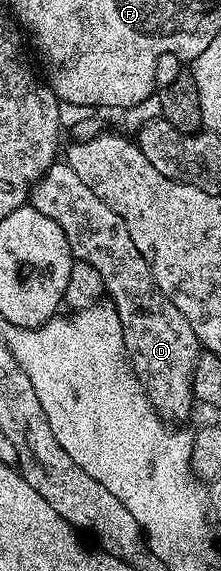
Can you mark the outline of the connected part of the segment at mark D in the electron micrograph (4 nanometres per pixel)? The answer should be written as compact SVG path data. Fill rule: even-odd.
M64 161L54 162L30 188L28 203L64 229L70 254L77 262L92 265L92 269L100 273L105 294L120 317L126 357L154 412L168 425L185 424L182 422L196 408L192 373L196 369L200 344L192 325L188 325L188 317L184 317L156 285L148 261L144 261L132 241L132 233L128 233L128 225L124 225Z

